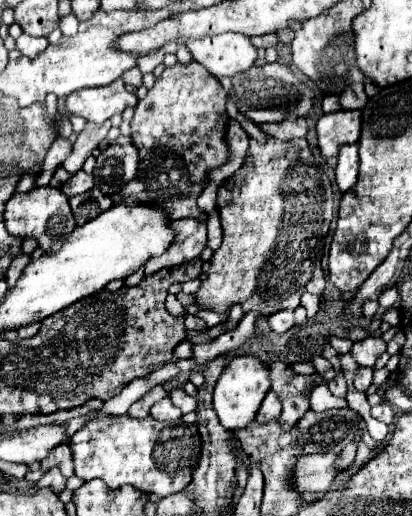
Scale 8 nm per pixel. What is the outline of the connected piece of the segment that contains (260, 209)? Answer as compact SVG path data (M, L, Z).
M268 134L266 144L250 138L242 168L236 172L236 176L224 180L218 190L224 238L212 256L208 278L196 292L196 302L202 308L228 314L230 306L240 302L244 306L244 312L258 310L262 316L268 316L268 312L272 314L282 308L298 308L300 296L304 292L322 294L324 272L320 260L324 252L324 238L334 218L334 192L328 176L310 176L310 170L306 166L300 166L300 162L306 158L308 156L302 152L302 148L276 140Z

